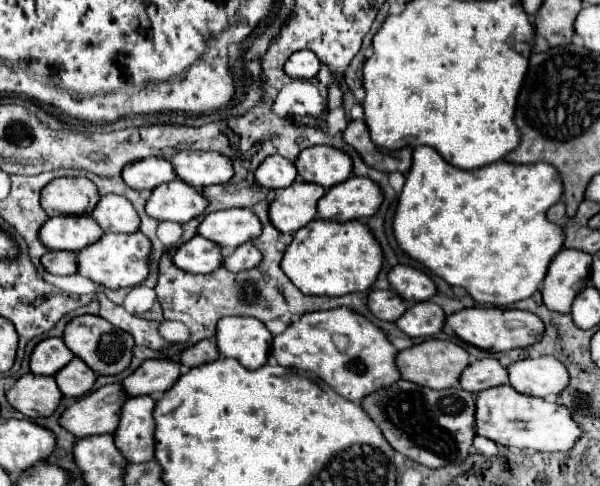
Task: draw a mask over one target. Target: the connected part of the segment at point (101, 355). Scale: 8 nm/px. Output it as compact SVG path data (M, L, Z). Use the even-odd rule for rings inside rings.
M83 314L73 318L67 326L65 326L65 334L63 334L65 344L69 346L69 350L77 356L83 358L83 362L97 374L101 376L109 376L109 374L119 374L123 372L133 358L133 336L117 326L113 326L111 322L103 320L101 316L91 316L91 314Z

